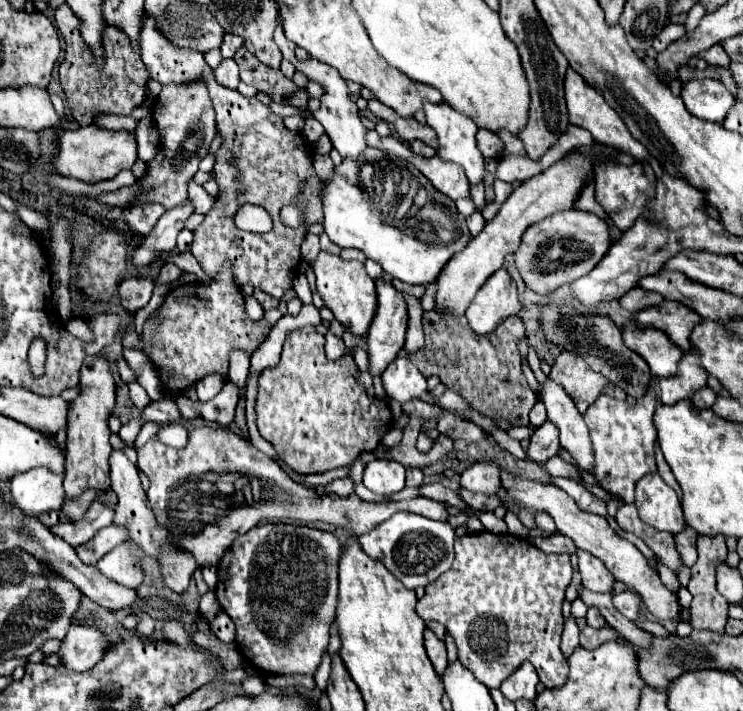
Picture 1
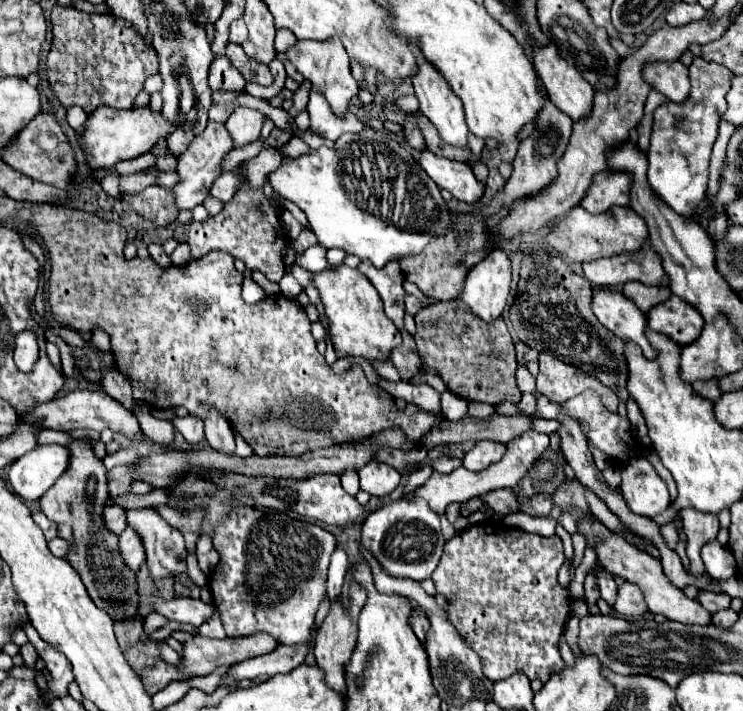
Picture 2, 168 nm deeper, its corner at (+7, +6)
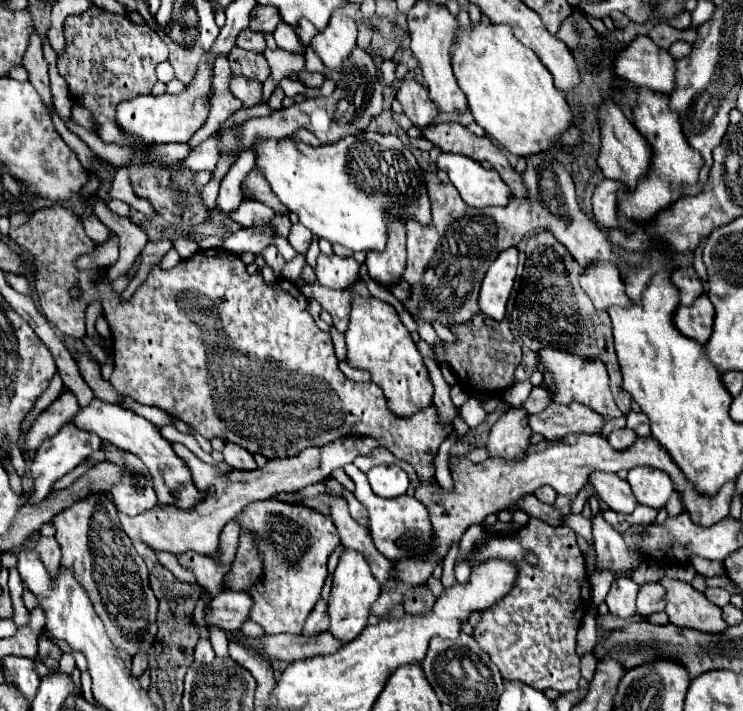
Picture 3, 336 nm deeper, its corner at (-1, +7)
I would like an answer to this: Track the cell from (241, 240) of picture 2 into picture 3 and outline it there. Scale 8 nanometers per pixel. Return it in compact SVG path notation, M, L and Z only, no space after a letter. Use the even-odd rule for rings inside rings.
M267 247L267 249L263 251L263 257L265 257L265 263L271 265L273 271L275 271L277 277L279 277L279 275L281 275L281 269L283 269L283 265L285 265L285 259L281 257L281 253L279 253L275 247Z

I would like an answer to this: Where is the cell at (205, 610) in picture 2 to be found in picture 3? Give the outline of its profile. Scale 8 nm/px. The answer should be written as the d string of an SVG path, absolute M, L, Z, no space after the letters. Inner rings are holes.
M225 591L213 597L211 605L205 609L205 621L221 627L227 633L235 633L249 619L251 595L245 591Z

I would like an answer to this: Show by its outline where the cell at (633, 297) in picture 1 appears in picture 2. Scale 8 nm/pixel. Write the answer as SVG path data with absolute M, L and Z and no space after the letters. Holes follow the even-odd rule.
M627 282L623 286L623 294L629 300L633 300L641 312L647 312L653 306L657 306L659 302L663 302L667 296L671 296L671 290L665 286L651 288L651 286L643 286L639 282Z

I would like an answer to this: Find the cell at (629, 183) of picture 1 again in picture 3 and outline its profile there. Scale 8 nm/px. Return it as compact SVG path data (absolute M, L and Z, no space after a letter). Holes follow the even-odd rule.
M603 179L593 191L593 217L599 227L613 229L617 227L617 191L623 187L621 181Z

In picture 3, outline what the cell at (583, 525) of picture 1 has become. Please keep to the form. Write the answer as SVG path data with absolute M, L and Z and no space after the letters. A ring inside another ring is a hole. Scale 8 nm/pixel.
M665 577L661 585L667 589L665 613L673 625L699 629L705 633L719 633L727 629L727 623L721 617L721 609L707 601L707 597L695 591L689 583Z

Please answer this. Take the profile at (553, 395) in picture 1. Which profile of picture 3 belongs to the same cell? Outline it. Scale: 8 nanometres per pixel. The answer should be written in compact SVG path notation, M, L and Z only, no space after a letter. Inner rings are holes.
M595 471L589 477L589 483L595 487L595 493L613 509L619 513L631 513L637 507L635 495L627 481L619 479L615 473L603 473Z

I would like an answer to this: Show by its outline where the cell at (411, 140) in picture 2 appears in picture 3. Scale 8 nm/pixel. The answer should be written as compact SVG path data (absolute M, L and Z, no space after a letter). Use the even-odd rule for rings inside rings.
M401 81L401 87L397 91L397 101L401 103L405 115L411 119L413 125L417 127L425 127L429 125L439 109L435 109L435 103L431 101L427 89L423 85L419 85L417 81Z

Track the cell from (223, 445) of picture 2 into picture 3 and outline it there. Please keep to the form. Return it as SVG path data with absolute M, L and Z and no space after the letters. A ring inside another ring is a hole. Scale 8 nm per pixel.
M225 443L223 455L225 455L225 461L231 467L235 467L235 469L241 469L241 471L253 471L253 469L257 469L257 463L255 463L253 455L249 451L245 451L243 447L239 447L239 445Z

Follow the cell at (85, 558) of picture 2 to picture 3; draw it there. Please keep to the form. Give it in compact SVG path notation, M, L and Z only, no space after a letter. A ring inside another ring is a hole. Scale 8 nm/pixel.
M95 493L57 513L53 525L57 529L55 539L61 547L61 569L71 571L87 591L113 645L131 657L139 651L149 651L157 635L157 599L149 589L145 561L137 555L123 531L115 507L103 493Z

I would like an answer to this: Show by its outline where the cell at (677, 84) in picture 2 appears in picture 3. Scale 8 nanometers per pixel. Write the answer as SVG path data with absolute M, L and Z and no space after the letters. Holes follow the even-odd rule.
M645 35L635 37L617 55L613 73L657 93L671 93L675 87L675 59Z

